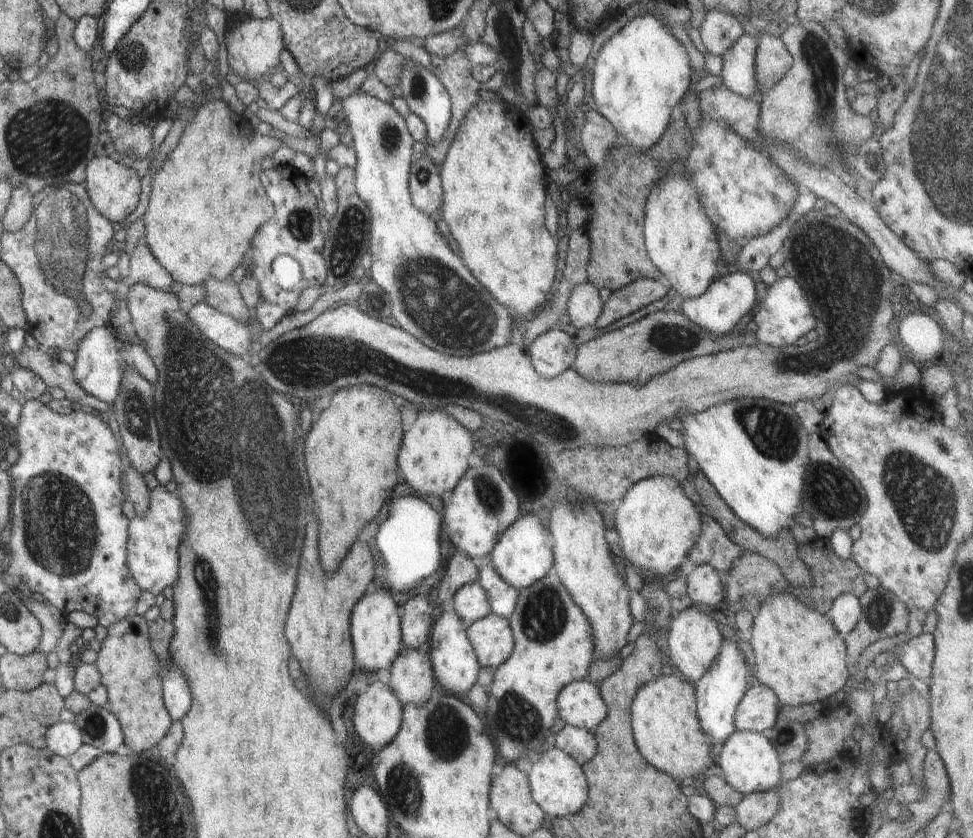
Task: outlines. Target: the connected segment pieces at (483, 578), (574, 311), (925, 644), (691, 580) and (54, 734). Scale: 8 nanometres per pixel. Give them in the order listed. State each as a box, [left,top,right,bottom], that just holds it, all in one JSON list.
[[477,560,519,619],[567,282,602,330],[898,633,935,683],[687,564,726,606],[45,721,84,757]]

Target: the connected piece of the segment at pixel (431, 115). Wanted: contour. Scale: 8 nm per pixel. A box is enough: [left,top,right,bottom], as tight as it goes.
[399,57,451,144]

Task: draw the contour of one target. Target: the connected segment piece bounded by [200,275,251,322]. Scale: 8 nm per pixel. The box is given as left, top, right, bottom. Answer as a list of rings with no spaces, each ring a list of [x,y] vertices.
[[[229,275],[224,280],[218,278],[208,278],[202,282],[206,296],[204,302],[222,314],[232,316],[236,322],[249,322],[249,308],[246,306],[240,292],[239,284],[234,280],[234,276]]]

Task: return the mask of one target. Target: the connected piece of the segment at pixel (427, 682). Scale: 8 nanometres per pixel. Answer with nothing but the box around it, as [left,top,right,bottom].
[388,646,438,706]

